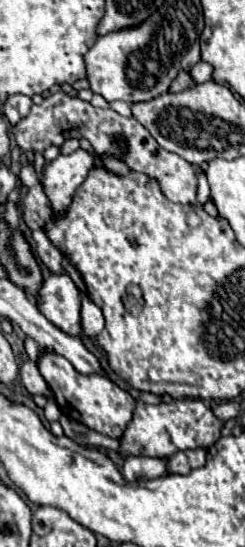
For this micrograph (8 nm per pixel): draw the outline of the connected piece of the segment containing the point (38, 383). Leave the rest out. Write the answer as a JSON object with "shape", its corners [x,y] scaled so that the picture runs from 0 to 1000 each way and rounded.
{"shape":[[[110,656],[110,660],[86,667],[78,686],[86,686],[86,697],[94,697],[102,711],[110,711],[127,722],[184,722],[192,729],[216,729],[216,726],[208,726],[208,711],[192,707],[184,693],[167,689],[167,682],[159,682],[159,675],[151,675],[151,667],[143,667],[135,660]]]}

